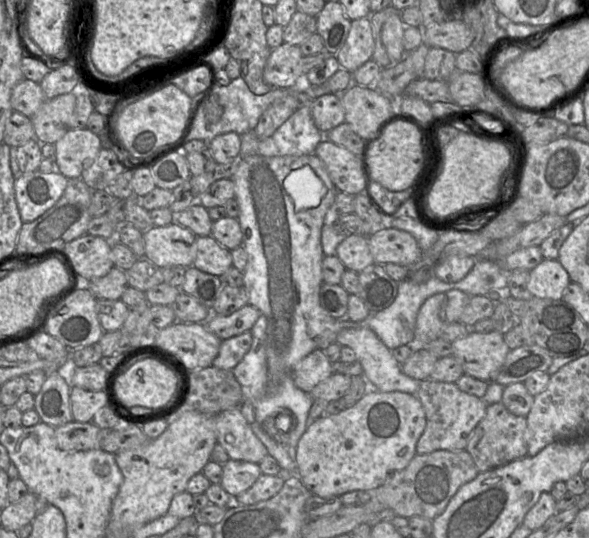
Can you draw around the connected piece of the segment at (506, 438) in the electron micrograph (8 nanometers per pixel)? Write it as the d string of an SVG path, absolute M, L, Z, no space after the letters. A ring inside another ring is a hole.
M502 402L487 406L486 414L471 433L466 451L471 455L479 473L487 472L527 456L525 440L527 419L509 412Z

